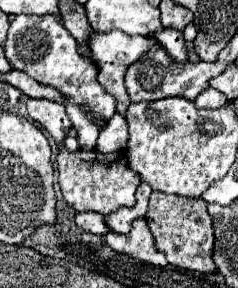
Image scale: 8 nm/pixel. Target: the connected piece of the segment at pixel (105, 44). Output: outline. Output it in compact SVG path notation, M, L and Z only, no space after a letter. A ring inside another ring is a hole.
M112 30L108 34L100 34L100 32L94 32L90 42L88 42L88 48L92 52L92 58L98 66L98 82L102 84L102 88L114 96L118 106L116 106L116 112L124 114L126 108L130 106L130 98L127 93L124 77L126 74L126 68L130 64L134 64L140 56L144 56L150 48L158 48L160 44L156 42L156 38L146 38L146 36L128 36L124 32L118 32L118 30Z

